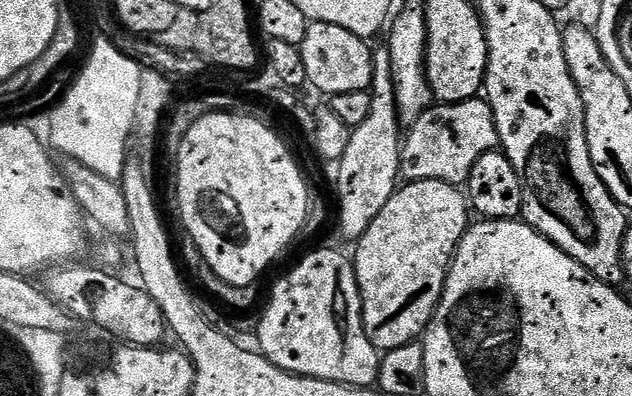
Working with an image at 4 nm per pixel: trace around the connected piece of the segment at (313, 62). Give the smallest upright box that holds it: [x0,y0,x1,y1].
[298,20,373,97]

